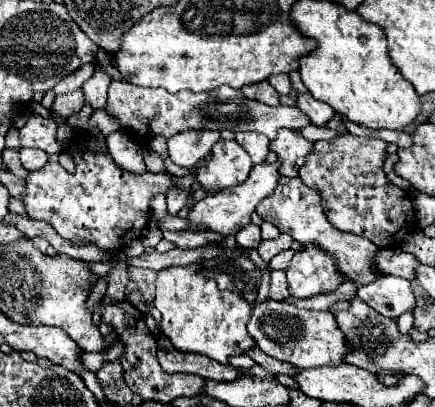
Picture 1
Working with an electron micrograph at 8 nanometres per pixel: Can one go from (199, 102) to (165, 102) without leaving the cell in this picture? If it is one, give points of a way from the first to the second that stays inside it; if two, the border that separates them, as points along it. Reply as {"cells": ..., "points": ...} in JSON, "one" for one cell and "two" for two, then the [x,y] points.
{"cells":"one","points":[[188,102]]}

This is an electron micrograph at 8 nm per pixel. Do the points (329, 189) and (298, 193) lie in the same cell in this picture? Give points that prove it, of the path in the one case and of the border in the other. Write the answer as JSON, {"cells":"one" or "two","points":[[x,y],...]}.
{"cells":"two","points":[[298,176],[308,187],[315,189],[321,195],[324,213],[336,229],[365,237],[365,239],[369,239],[377,245],[379,249]]}

